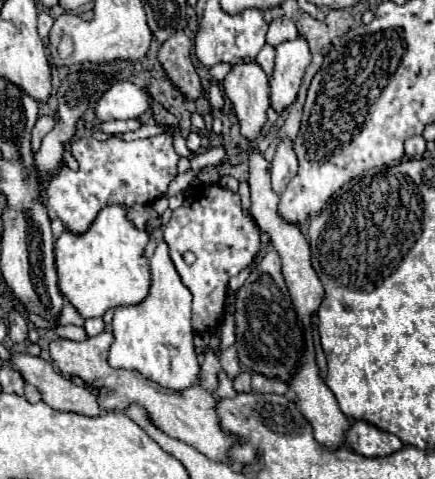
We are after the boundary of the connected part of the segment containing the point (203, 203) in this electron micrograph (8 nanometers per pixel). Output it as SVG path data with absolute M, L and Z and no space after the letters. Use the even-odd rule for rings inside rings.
M207 185L201 193L189 195L183 205L173 211L163 231L163 239L169 245L171 259L183 285L193 295L193 331L197 335L215 333L225 309L227 281L247 269L261 249L261 231L253 215L243 211L237 191L223 185ZM187 251L195 255L193 263L183 259Z

